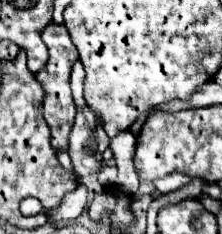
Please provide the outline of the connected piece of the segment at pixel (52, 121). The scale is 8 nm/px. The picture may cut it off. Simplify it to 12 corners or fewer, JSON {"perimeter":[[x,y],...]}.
{"perimeter":[[64,24],[42,32],[50,52],[36,74],[52,146],[66,150],[74,124],[70,70],[78,60]]}

